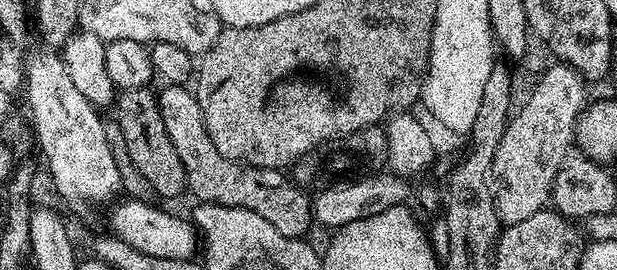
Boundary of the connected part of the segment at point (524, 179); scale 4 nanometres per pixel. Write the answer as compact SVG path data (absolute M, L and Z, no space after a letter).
M555 65L537 80L536 87L532 90L532 99L521 110L519 107L509 117L508 126L504 129L502 136L502 144L498 144L498 152L492 161L490 177L494 183L496 210L500 213L501 223L504 224L526 220L530 216L534 216L534 212L545 209L549 205L554 180L569 157L568 149L573 149L574 146L576 121L584 113L586 103L589 101L588 90L584 87L587 86L585 78L573 66Z

